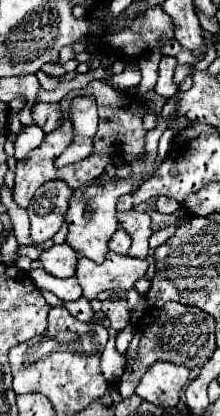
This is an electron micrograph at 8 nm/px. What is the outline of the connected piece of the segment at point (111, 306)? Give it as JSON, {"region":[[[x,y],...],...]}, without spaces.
{"region":[[[105,300],[101,310],[103,310],[103,314],[107,316],[109,326],[111,326],[113,330],[123,330],[123,328],[127,326],[127,322],[129,322],[129,316],[131,316],[125,300],[117,300],[117,302]]]}

